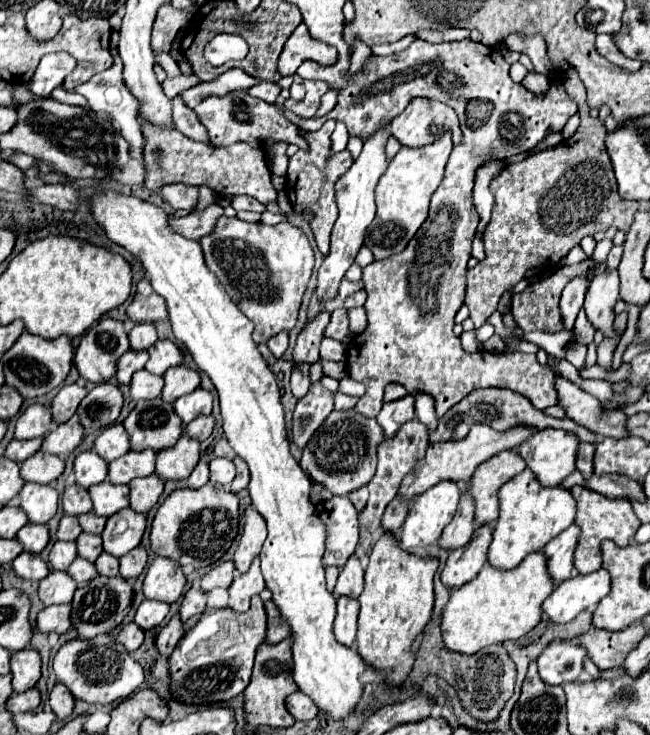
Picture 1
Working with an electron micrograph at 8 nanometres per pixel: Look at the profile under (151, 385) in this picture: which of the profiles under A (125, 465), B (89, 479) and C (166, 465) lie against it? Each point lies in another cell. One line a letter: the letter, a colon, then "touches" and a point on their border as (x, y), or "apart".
A: apart
B: apart
C: apart

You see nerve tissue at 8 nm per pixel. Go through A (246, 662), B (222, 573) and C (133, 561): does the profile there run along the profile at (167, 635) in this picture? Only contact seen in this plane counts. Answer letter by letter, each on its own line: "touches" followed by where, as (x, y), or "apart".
A: touches (177, 643)
B: apart
C: apart

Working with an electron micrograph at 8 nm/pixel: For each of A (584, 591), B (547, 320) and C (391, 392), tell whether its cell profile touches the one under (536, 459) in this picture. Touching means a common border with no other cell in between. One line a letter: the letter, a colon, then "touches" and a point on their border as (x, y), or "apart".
A: apart
B: apart
C: apart

